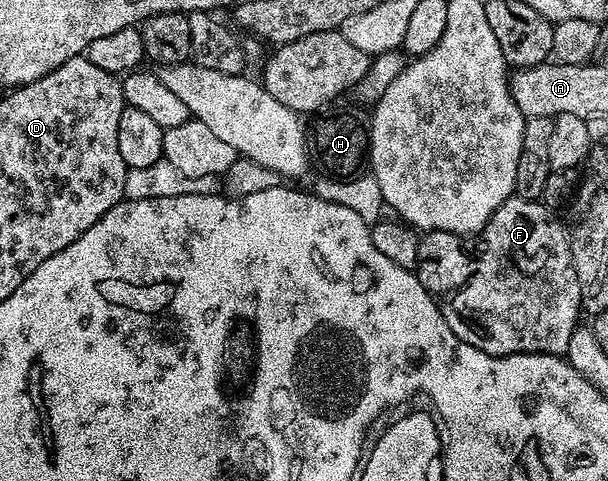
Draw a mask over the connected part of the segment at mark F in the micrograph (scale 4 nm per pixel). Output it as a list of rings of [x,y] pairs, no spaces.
[[[513,196],[504,201],[496,209],[494,216],[490,216],[490,220],[486,225],[471,236],[461,236],[454,232],[442,232],[441,230],[429,230],[421,237],[420,247],[418,248],[418,262],[414,267],[414,273],[419,278],[421,287],[431,292],[432,297],[436,299],[436,303],[440,305],[442,316],[446,320],[446,324],[450,324],[450,328],[452,329],[453,338],[466,340],[466,344],[470,344],[487,354],[492,354],[495,358],[501,358],[507,354],[567,355],[570,336],[574,336],[576,327],[581,321],[580,285],[578,284],[578,272],[574,268],[572,249],[568,243],[568,232],[565,223],[561,219],[559,222],[543,206],[544,204],[540,200]]]

